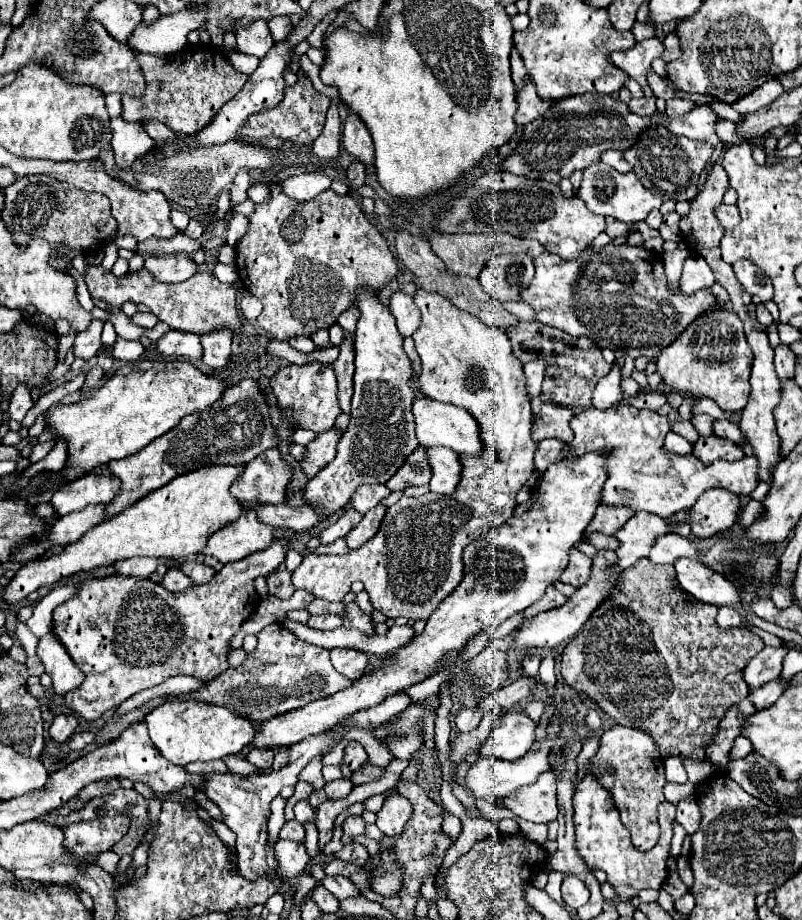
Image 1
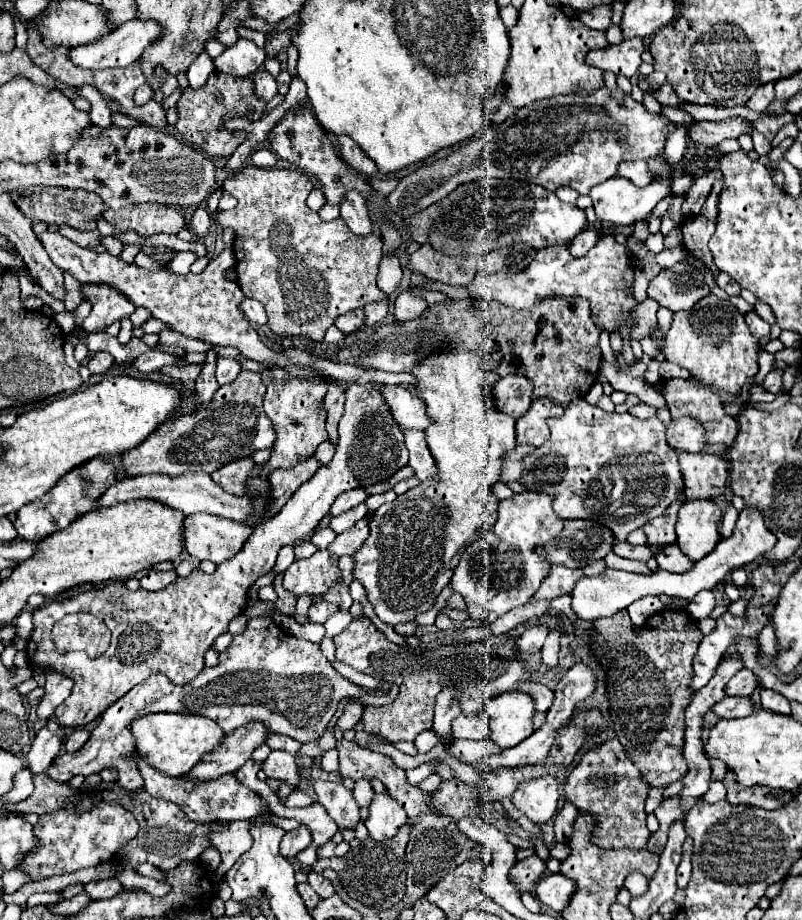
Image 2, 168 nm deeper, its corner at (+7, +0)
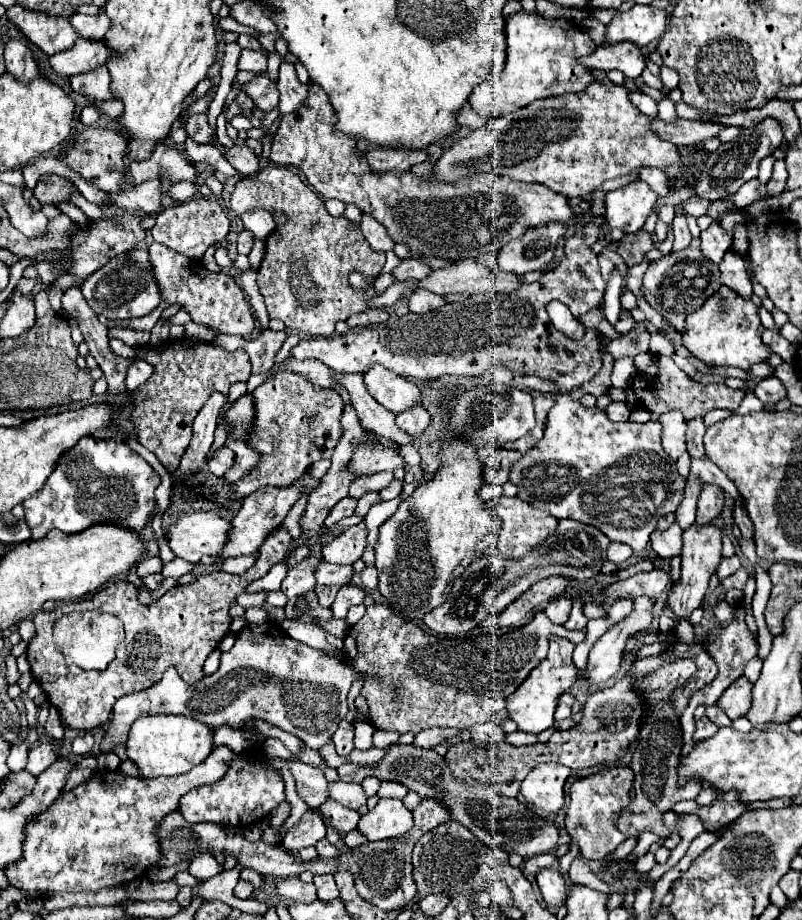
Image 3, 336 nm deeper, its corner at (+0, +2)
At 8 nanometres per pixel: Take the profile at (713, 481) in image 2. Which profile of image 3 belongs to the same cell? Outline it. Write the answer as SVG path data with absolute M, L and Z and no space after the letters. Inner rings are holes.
M704 485L702 493L698 497L698 509L696 509L696 525L708 525L712 523L724 507L724 493L716 485Z

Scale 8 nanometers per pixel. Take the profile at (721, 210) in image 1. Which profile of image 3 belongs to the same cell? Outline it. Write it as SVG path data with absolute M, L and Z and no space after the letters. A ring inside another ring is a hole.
M694 195L694 197L690 197L688 201L684 201L684 211L690 213L690 215L694 215L694 217L700 217L700 215L707 213L710 204L709 201L704 201L704 199L698 197L698 195Z

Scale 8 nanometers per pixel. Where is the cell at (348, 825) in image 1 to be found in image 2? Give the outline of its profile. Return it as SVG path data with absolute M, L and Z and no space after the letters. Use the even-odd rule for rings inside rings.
M315 781L315 799L327 809L329 817L343 829L355 829L357 823L361 821L359 815L359 805L355 803L353 795L349 789L345 789L341 783L331 783L331 781Z

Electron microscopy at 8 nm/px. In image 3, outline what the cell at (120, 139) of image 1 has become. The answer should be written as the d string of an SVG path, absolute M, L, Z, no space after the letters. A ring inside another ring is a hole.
M98 65L98 69L92 69L90 73L80 73L70 77L70 85L74 91L80 91L84 97L94 99L112 99L110 93L110 73L106 65Z

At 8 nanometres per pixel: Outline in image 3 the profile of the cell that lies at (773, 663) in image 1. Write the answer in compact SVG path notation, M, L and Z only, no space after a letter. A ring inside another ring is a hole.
M740 677L738 681L734 681L734 685L730 685L722 693L716 705L730 719L738 719L738 717L744 717L746 711L750 709L750 697L752 697L752 683L746 677Z

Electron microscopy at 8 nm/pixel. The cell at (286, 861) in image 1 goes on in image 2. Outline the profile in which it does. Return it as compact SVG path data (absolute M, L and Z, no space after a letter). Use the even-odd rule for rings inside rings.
M301 825L299 829L293 829L293 831L285 833L285 837L281 839L281 845L279 845L279 853L285 859L295 859L295 855L299 851L303 851L309 843L311 843L311 833L305 825Z

